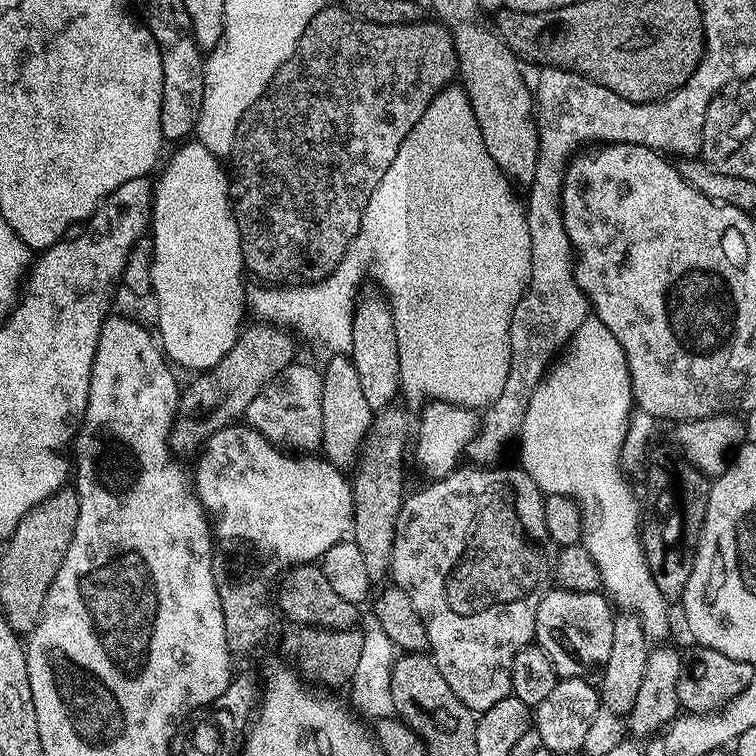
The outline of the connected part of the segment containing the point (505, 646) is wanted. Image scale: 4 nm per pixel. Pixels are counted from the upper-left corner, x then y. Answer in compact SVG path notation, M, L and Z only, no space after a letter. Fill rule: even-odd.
M484 466L488 468L468 468L455 471L453 474L437 479L436 484L424 488L407 497L406 511L403 513L396 531L394 542L391 579L395 587L401 588L414 602L416 613L421 620L428 625L428 648L434 657L436 665L442 670L442 678L450 682L450 690L458 697L467 708L479 714L490 710L490 706L498 706L506 697L513 695L512 691L512 667L516 661L516 655L523 648L533 643L536 635L536 615L542 602L542 598L554 584L554 545L550 534L546 530L546 518L544 517L545 497L540 487L534 482L534 478L525 472L523 467L516 468L492 468L496 466Z

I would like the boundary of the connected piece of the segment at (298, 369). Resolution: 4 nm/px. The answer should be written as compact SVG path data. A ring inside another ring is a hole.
M293 362L250 402L246 411L246 423L263 436L275 438L277 441L285 440L289 444L287 447L297 453L311 453L321 447L324 438L323 393L324 377L321 369Z

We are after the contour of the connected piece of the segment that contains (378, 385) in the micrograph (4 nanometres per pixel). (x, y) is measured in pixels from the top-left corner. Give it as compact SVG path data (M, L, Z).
M372 296L355 309L352 320L352 347L350 358L355 364L366 402L374 410L384 410L392 399L402 392L402 369L400 367L400 338L396 331L393 309L380 296Z

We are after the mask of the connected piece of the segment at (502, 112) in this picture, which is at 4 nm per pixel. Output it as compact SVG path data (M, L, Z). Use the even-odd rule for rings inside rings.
M466 16L452 18L452 22L461 22L454 24L460 64L464 70L464 77L460 80L469 96L483 144L509 179L519 185L531 185L540 150L539 125L533 117L535 97L520 70L519 57L509 50L500 36L484 36L480 30L480 18L473 21ZM522 105L528 118L518 117Z

